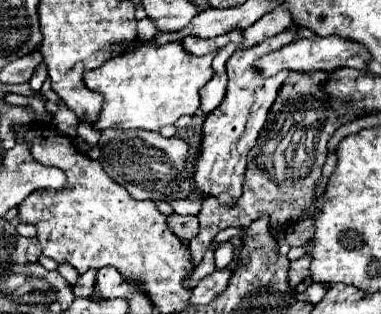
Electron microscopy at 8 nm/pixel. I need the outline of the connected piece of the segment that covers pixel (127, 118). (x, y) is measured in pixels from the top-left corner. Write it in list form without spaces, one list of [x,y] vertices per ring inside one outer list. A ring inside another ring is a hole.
[[[151,42],[139,44],[135,50],[105,62],[103,66],[89,70],[83,74],[83,82],[87,88],[103,94],[103,106],[99,118],[93,128],[141,128],[157,132],[161,126],[175,124],[177,118],[189,114],[193,116],[199,108],[197,92],[213,78],[213,62],[215,54],[207,56],[191,56],[183,50],[179,42],[153,46]]]

